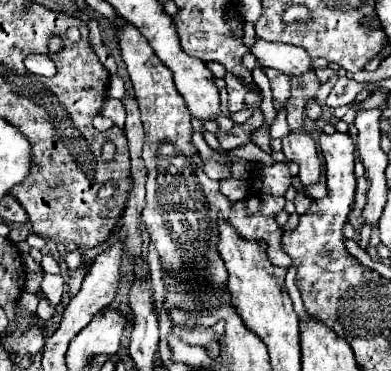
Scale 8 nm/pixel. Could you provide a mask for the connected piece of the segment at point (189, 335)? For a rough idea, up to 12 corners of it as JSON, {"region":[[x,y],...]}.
{"region":[[225,320],[211,328],[195,324],[175,324],[171,334],[189,346],[201,346],[209,354],[207,344],[219,344],[225,334]]}

